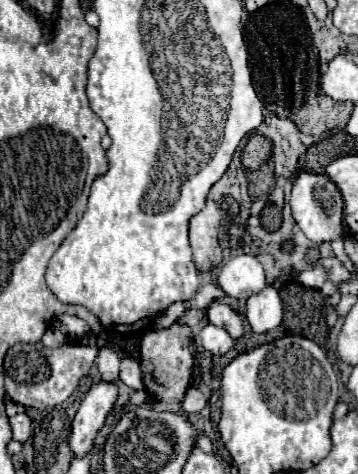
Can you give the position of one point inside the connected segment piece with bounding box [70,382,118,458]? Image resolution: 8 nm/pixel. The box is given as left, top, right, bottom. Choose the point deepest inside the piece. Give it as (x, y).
(91, 415)

